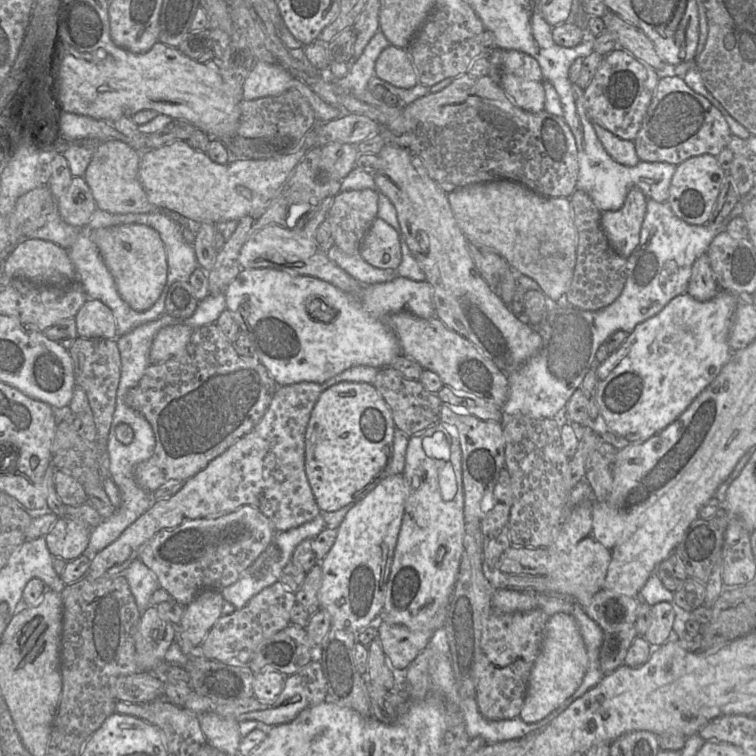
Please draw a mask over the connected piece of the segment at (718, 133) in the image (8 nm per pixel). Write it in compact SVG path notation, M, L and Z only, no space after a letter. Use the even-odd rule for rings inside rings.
M668 67L668 72L662 72L658 81L658 84L656 86L655 92L653 94L652 100L650 102L650 105L648 107L648 110L645 114L645 117L643 119L643 122L641 124L641 127L633 140L635 145L635 150L638 158L641 161L648 161L648 162L667 162L672 163L674 165L678 165L685 161L686 159L698 156L702 154L711 154L717 157L717 155L728 145L730 138L732 136L731 130L724 118L724 116L721 114L721 112L711 104L711 102L706 99L703 95L696 93L693 91L684 81L683 77L675 75L670 72L670 68Z

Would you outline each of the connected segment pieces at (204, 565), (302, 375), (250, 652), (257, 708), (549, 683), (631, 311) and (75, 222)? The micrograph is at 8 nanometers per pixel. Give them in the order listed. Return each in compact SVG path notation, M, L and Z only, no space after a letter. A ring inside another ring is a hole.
M244 505L234 512L225 514L216 518L200 518L195 520L188 520L181 525L173 529L164 529L158 532L152 539L143 544L139 549L139 559L151 569L158 578L160 587L167 591L173 600L183 606L190 604L193 599L205 589L216 589L221 590L231 584L235 583L242 572L247 569L258 556L268 547L268 545L273 540L276 531L274 529L273 523L268 519L258 508L252 505Z
M248 268L241 269L226 287L224 295L226 309L232 313L240 331L252 341L260 363L265 366L278 386L299 382L323 384L354 366L370 366L377 369L391 366L402 351L396 335L387 323L387 318L402 310L422 319L435 316L432 286L426 280L414 281L400 276L389 282L364 285L357 295L353 295L315 277L293 275L272 268ZM311 299L323 301L335 312L331 322L320 322L310 316L308 301Z
M280 581L264 588L243 608L236 609L230 615L220 616L201 644L204 656L226 664L248 664L264 640L291 624L290 613L296 603L295 593L287 589Z
M311 660L305 667L295 674L285 677L284 687L272 703L261 703L256 698L250 697L235 700L226 704L219 704L207 696L202 696L192 691L183 707L197 715L207 712L216 713L237 722L244 720L259 720L271 726L284 724L295 719L303 710L323 703L326 698L326 683L319 661Z
M567 613L553 614L545 626L541 650L530 673L519 718L526 723L535 723L556 710L581 685L587 666L588 655L577 621Z
M647 199L646 213L641 226L641 230L640 230L640 240L637 247L634 249L631 255L627 258L627 279L621 294L612 304L602 309L599 309L597 311L588 311L588 310L578 309L570 305L569 303L567 303L565 301L565 297L564 297L564 300L562 301L557 301L557 302L550 301L550 307L547 311L547 315L545 319L538 326L535 326L535 329L539 332L539 334L543 338L542 348L534 356L532 356L521 368L519 368L518 370L508 375L509 397L505 402L505 404L502 406L503 413L505 415L522 414L532 419L546 419L546 418L554 418L559 413L563 412L568 401L570 400L570 397L578 388L580 388L584 380L584 377L590 371L595 361L596 361L596 364L599 366L600 362L596 360L596 353L600 345L605 343L606 340L616 331L622 330L628 334L631 333L637 324L659 313L677 295L687 292L688 281L691 276L693 263L700 255L707 253L707 249L711 241L713 240L713 238L719 233L721 233L722 231L726 230L727 222L732 218L734 217L731 211L728 217L725 219L725 221L720 225L709 225L709 224L692 225L692 224L688 224L687 222L685 222L684 220L676 216L675 213L672 211L671 207L669 206L668 202L657 202L653 199Z
M72 177L69 187L56 199L56 207L62 220L74 227L88 225L97 209L91 190L83 177Z

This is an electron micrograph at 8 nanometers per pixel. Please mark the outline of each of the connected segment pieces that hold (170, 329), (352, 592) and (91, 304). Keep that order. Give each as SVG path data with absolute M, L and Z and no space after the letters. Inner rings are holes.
M174 324L161 328L150 348L150 364L165 362L182 352L194 330L185 324Z
M403 473L389 475L351 507L337 528L338 533L332 548L325 558L318 562L322 569L322 581L318 591L320 609L329 613L333 627L357 633L377 623L381 618L407 496L408 486Z
M87 299L75 316L77 335L86 339L116 339L116 321L111 309L96 299Z

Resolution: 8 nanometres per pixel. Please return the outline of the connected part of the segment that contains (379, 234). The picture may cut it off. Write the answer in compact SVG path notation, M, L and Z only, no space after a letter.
M377 217L363 239L360 255L373 267L396 270L402 261L397 231Z

